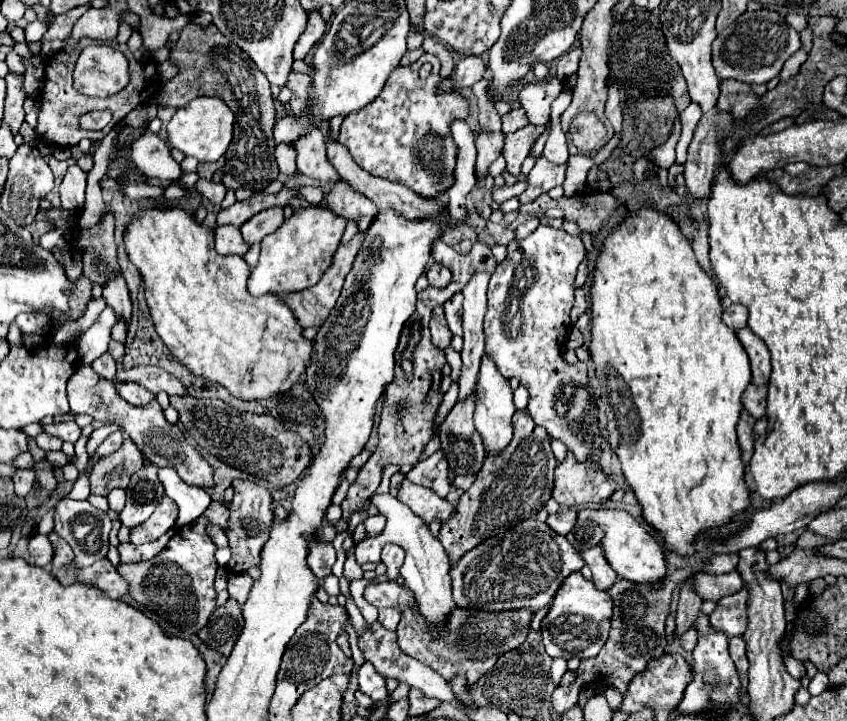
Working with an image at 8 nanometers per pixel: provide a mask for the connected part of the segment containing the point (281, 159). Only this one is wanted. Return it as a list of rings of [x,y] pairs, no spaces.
[[[289,143],[275,145],[275,159],[279,163],[279,171],[285,175],[295,175],[295,149]]]

